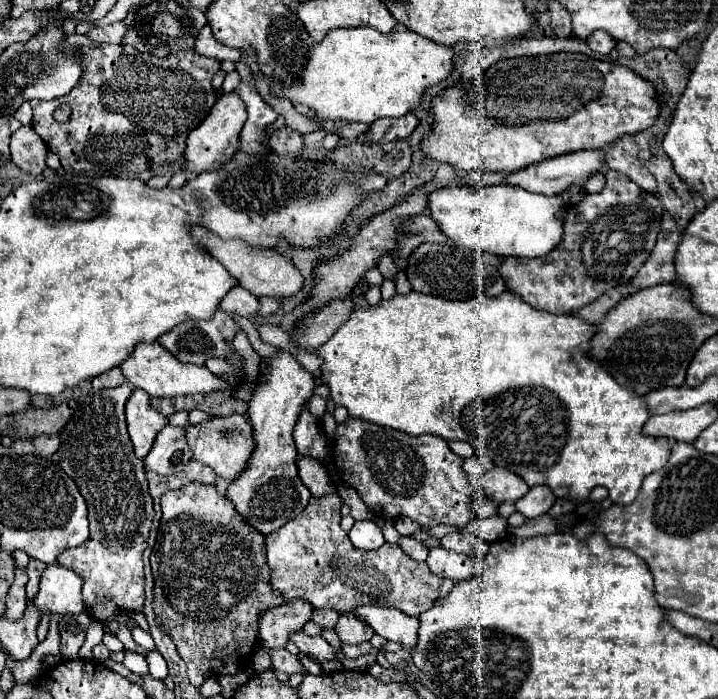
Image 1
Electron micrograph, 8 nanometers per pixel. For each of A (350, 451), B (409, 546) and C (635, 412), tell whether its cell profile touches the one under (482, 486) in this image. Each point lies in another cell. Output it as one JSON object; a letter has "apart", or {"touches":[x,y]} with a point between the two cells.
{"A":{"touches":[493,501]},"B":"apart","C":{"touches":[518,476]}}

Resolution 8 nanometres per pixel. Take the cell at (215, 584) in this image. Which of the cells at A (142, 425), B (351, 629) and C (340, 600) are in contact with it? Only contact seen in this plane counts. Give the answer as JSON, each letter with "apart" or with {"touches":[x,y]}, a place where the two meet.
{"A":"apart","B":"apart","C":{"touches":[270,572]}}

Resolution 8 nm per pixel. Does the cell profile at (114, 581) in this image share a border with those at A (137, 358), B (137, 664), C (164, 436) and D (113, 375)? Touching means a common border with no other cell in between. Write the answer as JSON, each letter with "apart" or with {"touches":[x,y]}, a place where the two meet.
{"A":{"touches":[131,383]},"B":"apart","C":{"touches":[144,466]},"D":{"touches":[109,387]}}

